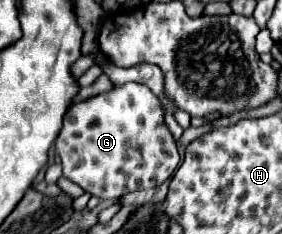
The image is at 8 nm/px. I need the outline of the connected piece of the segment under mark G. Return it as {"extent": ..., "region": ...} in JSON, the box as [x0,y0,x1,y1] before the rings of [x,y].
{"extent":[56,82,178,200],"region":[[[138,82],[114,86],[108,92],[74,102],[56,140],[64,176],[100,200],[118,200],[122,194],[156,188],[178,168],[176,140],[164,122],[156,94]]]}

